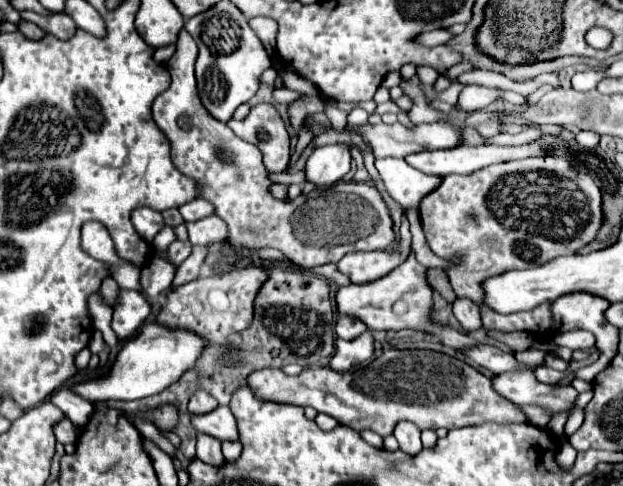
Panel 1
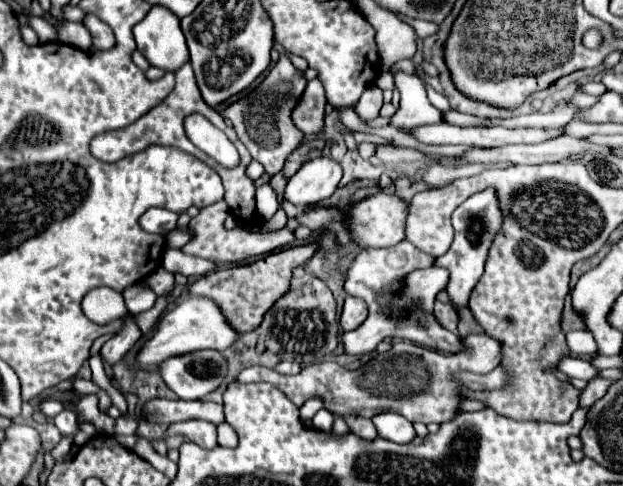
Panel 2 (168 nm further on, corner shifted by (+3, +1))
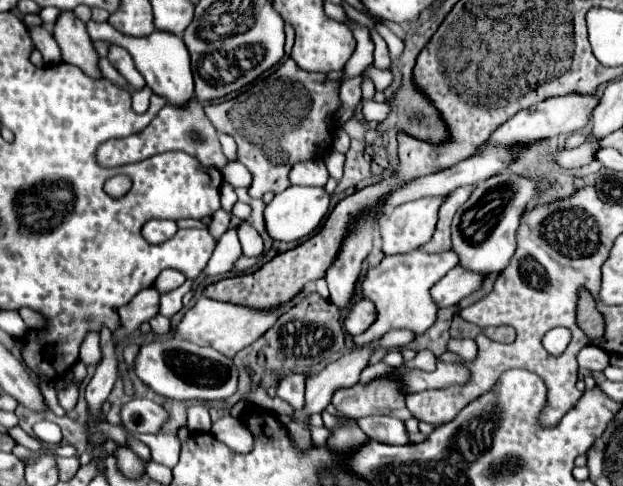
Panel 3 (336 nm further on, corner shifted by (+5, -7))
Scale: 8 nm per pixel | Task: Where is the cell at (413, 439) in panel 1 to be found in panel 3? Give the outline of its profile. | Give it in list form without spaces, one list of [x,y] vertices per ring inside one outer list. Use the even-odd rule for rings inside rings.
[[[372,415],[358,419],[358,427],[374,441],[386,445],[408,445],[408,431],[402,421],[390,415]]]

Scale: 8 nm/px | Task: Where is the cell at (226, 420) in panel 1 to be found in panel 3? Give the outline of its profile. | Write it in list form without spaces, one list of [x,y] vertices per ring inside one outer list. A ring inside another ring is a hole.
[[[132,399],[122,405],[124,427],[132,433],[160,433],[168,421],[168,411],[148,399]]]

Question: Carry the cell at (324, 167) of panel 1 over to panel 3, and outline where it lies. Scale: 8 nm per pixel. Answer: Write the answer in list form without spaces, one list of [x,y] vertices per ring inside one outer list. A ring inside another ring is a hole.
[[[288,187],[278,193],[264,211],[266,229],[276,241],[296,241],[310,235],[330,207],[330,193],[324,187]]]

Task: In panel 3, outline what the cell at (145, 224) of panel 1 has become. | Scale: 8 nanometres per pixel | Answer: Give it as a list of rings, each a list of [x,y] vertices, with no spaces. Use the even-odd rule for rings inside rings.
[[[150,219],[150,221],[142,227],[142,237],[144,237],[148,243],[164,243],[164,241],[170,239],[176,231],[178,231],[176,221]]]

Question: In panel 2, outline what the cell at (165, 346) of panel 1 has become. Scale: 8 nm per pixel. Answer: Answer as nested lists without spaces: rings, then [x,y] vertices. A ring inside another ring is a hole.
[[[188,297],[180,305],[176,305],[172,311],[164,313],[160,317],[160,327],[152,335],[152,339],[146,341],[142,351],[138,353],[138,363],[142,369],[156,369],[164,359],[174,355],[184,355],[198,349],[218,349],[224,351],[234,345],[234,341],[240,337],[240,333],[226,321],[220,307],[208,299],[208,297]]]

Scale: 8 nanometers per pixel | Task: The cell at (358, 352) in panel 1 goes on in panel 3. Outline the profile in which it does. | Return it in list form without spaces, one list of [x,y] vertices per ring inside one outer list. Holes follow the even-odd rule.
[[[416,249],[402,255],[388,255],[380,265],[370,267],[362,279],[362,295],[376,305],[376,321],[370,325],[370,329],[354,337],[354,347],[370,345],[392,329],[408,329],[416,337],[426,333],[426,329],[436,321],[438,311],[438,307],[430,299],[430,287],[456,265],[458,257],[456,253],[452,253],[452,249],[438,255],[428,255]]]

